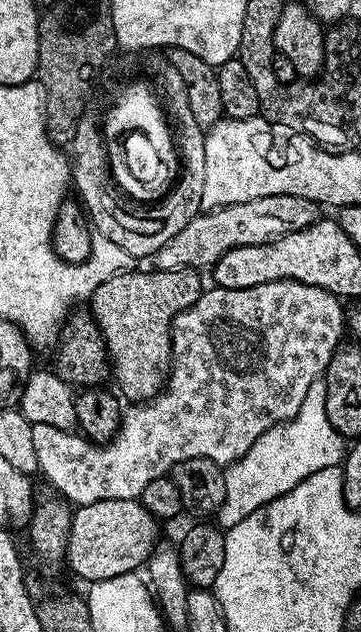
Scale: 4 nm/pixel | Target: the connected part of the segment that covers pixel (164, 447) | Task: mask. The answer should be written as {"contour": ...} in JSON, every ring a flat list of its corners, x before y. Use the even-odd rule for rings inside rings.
{"contour":[[273,281,272,283,260,283,260,287,248,287,247,289,207,288,200,295,200,299,196,299,196,303,192,303,192,307,180,311,172,323,170,328,170,342,172,343,170,372,162,392,151,397,149,401,131,404,130,409,127,408,123,412,122,428,111,441,99,443,71,430,32,424,32,443,36,446,38,473,41,476,46,476,50,480,47,482,57,489,70,502,71,506,77,507,104,499,133,501,141,498,144,487,148,487,148,483,152,483,152,479,167,476,174,466,179,465,184,459,212,459,212,463,223,467,231,465,233,461,239,461,248,451,248,447,252,447,252,443,256,443,256,439,260,439,260,435,264,435,264,431,268,431,273,425,281,425,282,422,293,419,296,411,300,411,300,403,304,403,304,395,308,395,308,387,312,387,312,383,325,374,332,355,338,350,344,337,344,309,342,313,342,305,343,302,333,293,299,281]]}

